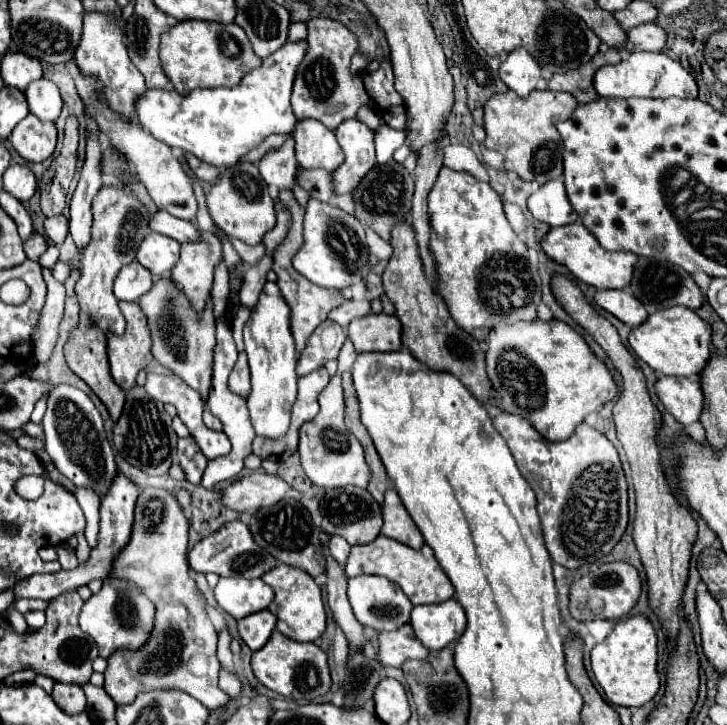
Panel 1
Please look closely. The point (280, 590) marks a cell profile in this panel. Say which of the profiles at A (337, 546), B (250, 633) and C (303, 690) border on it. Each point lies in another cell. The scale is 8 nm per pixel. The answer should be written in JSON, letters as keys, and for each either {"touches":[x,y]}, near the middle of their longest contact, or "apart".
{"A":"apart","B":{"touches":[275,617]},"C":{"touches":[293,638]}}

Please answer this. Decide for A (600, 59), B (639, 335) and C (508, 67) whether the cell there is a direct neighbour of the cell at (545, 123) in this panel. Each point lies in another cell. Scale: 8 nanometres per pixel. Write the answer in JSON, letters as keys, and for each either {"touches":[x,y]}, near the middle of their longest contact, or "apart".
{"A":{"touches":[566,92]},"B":"apart","C":{"touches":[518,94]}}

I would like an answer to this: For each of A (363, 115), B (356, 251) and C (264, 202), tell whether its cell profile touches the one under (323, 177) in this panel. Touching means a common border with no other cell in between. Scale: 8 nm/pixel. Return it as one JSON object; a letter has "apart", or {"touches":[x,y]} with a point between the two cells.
{"A":"apart","B":{"touches":[321,201]},"C":"apart"}

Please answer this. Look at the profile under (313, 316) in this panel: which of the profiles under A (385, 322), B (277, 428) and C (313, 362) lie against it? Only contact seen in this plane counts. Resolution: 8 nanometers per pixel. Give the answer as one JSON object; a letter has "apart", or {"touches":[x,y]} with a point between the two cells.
{"A":"apart","B":{"touches":[290,316]},"C":{"touches":[309,336]}}

